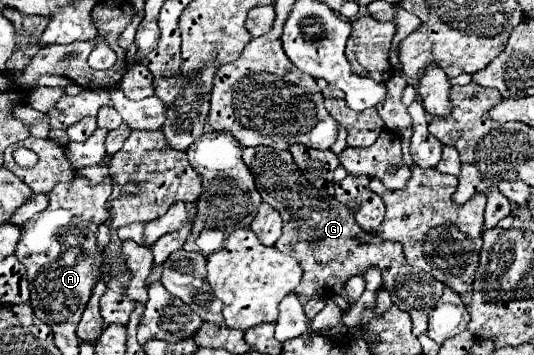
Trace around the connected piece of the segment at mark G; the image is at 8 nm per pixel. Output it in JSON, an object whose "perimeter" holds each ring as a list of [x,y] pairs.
{"perimeter":[[[269,146],[245,148],[243,160],[255,178],[255,188],[263,202],[273,206],[283,218],[283,234],[275,248],[293,256],[303,268],[303,278],[291,294],[303,300],[331,298],[345,288],[345,282],[351,276],[365,274],[369,268],[379,268],[383,276],[383,288],[391,294],[393,304],[411,314],[413,334],[419,336],[427,330],[427,316],[445,288],[443,282],[407,264],[401,244],[365,234],[345,204],[327,192],[313,190],[287,150],[275,150]]]}

